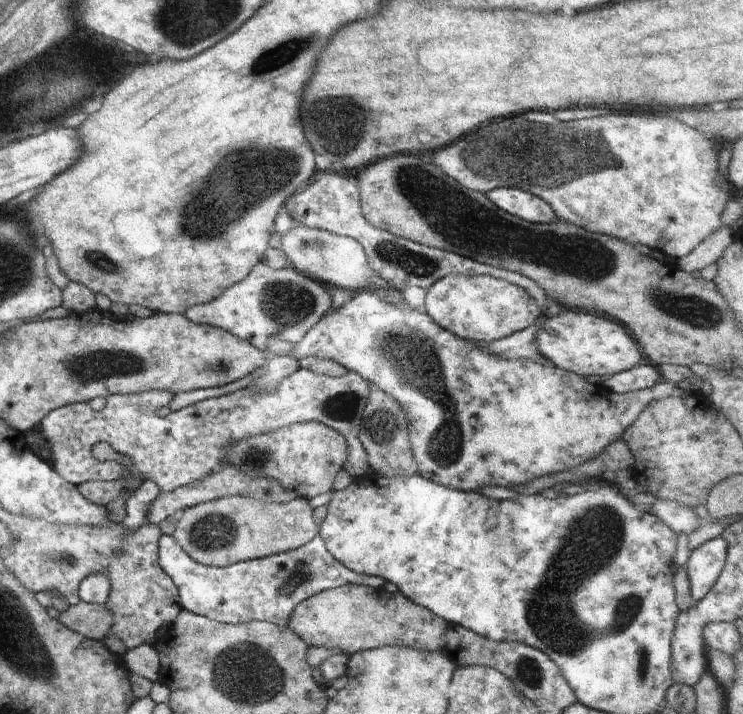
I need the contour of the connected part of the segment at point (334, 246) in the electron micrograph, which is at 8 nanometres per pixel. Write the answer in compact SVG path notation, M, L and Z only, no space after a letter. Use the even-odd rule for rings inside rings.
M296 225L282 234L281 243L281 249L291 266L328 289L339 288L356 293L366 289L374 291L376 287L390 287L368 264L364 249L353 238L336 236L336 233L306 225Z

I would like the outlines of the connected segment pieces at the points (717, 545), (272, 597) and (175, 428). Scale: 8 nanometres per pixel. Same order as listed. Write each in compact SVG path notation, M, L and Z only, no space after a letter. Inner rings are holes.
M720 534L692 549L684 566L692 598L698 602L716 584L725 565L727 542Z
M318 534L301 547L277 554L250 559L228 565L227 567L209 567L196 562L174 540L172 535L162 535L159 540L158 560L172 582L178 587L179 601L184 609L213 621L245 625L252 621L268 621L278 627L287 627L290 615L296 605L319 592L349 584L363 584L365 587L382 588L386 581L374 575L363 575L346 568L338 562L326 548Z
M300 368L285 376L279 382L279 386L275 386L275 389L269 393L253 393L248 389L239 389L199 401L164 417L158 417L144 404L140 404L138 393L116 393L107 398L107 406L100 411L92 409L90 403L76 403L54 409L43 417L39 428L48 442L54 468L60 476L64 477L64 480L73 485L80 485L86 481L115 481L124 479L130 474L140 481L153 480L162 494L166 494L184 485L208 478L222 467L227 451L239 441L282 429L284 426L305 422L325 424L336 429L346 439L349 455L343 469L353 478L358 478L366 475L371 468L366 451L360 442L359 432L363 410L373 389L371 382L352 371L348 371L341 377L329 377ZM96 442L107 442L116 452L125 456L129 463L123 465L118 460L98 461L91 454L91 447Z

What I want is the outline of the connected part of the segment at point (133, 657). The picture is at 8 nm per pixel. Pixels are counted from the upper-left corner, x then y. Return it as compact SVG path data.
M142 644L128 649L122 655L123 664L130 674L138 674L151 682L159 680L161 662L152 644Z

